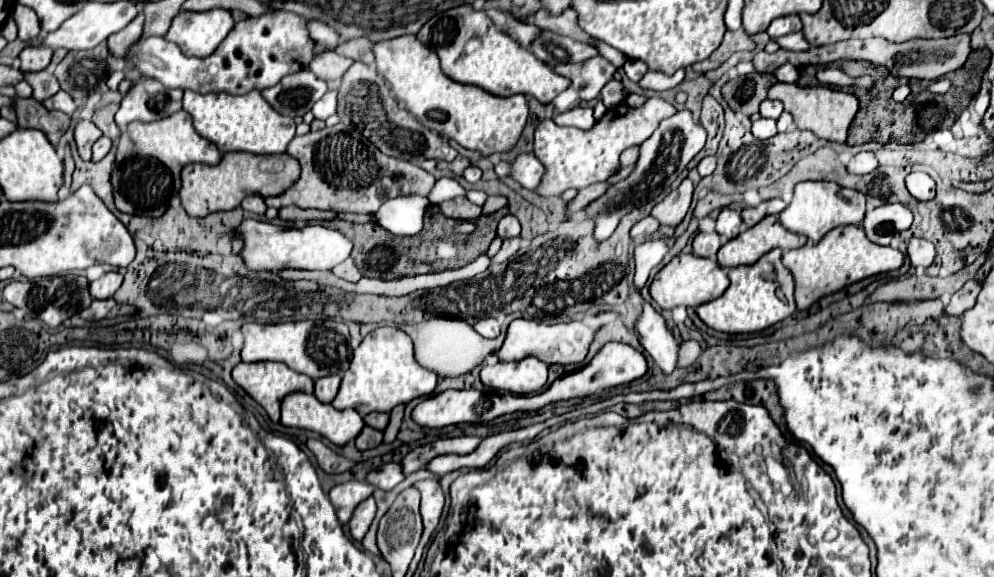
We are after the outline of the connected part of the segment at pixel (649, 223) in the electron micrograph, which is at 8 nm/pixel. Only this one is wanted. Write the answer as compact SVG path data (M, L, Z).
M647 216L647 218L643 218L641 222L637 222L631 228L631 240L639 240L639 236L641 238L649 238L649 236L653 236L657 232L657 228L659 228L659 222L655 218Z

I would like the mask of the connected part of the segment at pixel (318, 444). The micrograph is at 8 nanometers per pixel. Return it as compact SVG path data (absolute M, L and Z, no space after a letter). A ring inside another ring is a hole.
M309 438L305 444L307 444L307 448L315 454L319 468L325 470L325 472L329 472L329 474L347 472L347 470L351 470L351 468L355 466L355 462L347 460L345 456L331 452L331 450L321 442L321 440L313 440L313 438Z

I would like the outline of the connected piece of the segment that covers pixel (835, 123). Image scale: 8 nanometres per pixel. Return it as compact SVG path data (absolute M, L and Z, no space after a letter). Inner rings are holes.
M775 84L769 88L769 98L783 102L785 112L789 112L793 116L793 122L799 130L811 130L819 138L829 140L829 142L845 142L847 128L859 108L859 102L853 94L841 92L841 90L831 90L827 86L801 88L797 84Z

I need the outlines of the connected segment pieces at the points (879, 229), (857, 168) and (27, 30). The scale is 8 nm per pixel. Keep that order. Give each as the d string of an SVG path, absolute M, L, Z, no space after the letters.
M883 204L879 208L867 210L863 220L863 230L873 244L887 246L895 232L903 232L911 226L913 214L903 204Z
M859 152L847 162L847 170L851 174L869 174L877 168L877 158L873 152Z
M17 4L13 8L13 18L17 22L17 38L19 40L25 40L29 42L31 38L37 38L39 36L39 20L37 20L37 14L35 12L29 12L29 8Z

